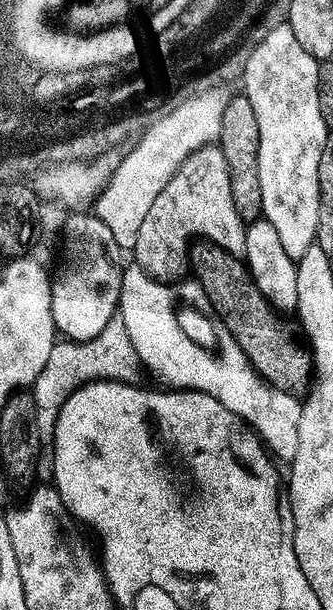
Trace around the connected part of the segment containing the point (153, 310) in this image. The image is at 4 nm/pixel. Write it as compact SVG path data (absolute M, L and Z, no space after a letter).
M136 264L126 267L119 314L124 320L136 354L142 365L159 376L168 389L197 391L222 402L225 398L223 364L212 351L195 344L183 332L182 324L177 318L172 290L170 285L147 276Z

